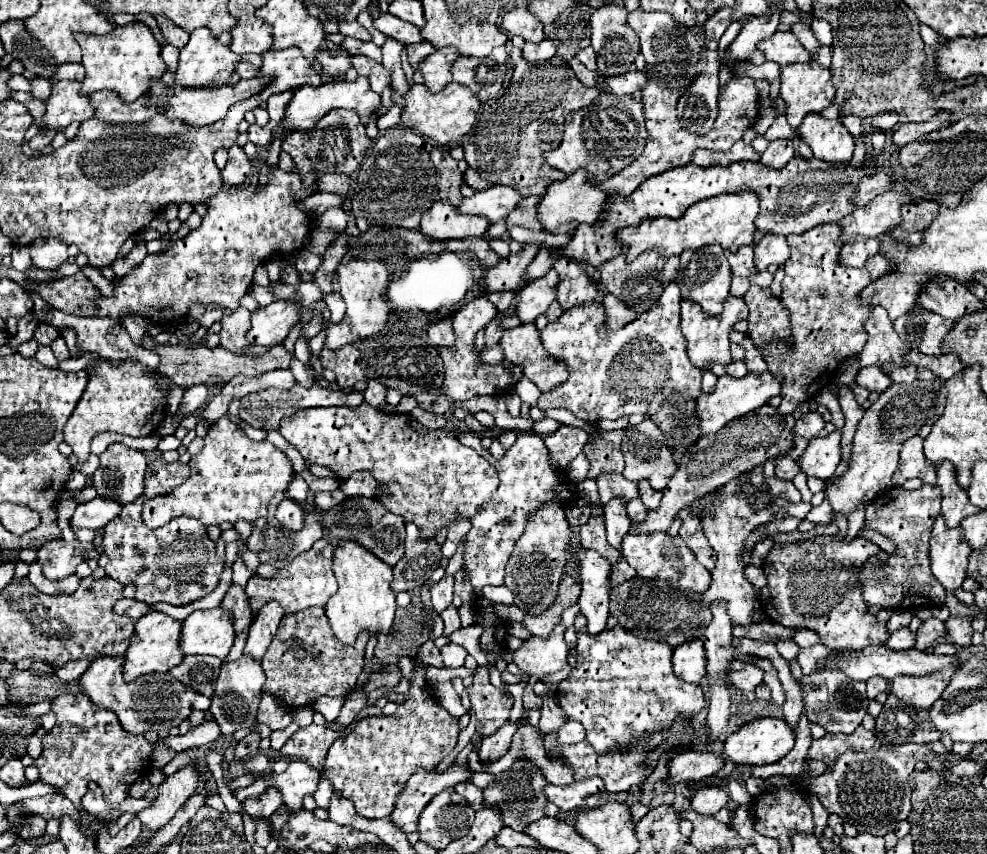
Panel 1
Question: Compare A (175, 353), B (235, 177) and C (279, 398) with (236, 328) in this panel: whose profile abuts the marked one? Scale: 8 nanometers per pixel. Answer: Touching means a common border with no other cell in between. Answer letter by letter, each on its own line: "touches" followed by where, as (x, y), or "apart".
A: touches (230, 351)
B: apart
C: apart

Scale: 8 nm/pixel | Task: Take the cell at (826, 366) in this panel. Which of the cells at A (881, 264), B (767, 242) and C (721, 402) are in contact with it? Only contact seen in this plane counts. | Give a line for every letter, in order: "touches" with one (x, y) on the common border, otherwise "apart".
A: touches (869, 272)
B: touches (789, 250)
C: touches (777, 376)

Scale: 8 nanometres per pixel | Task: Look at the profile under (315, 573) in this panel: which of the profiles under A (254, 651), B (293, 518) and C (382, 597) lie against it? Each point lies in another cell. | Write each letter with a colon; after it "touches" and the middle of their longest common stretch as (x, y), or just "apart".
A: touches (273, 602)
B: apart
C: touches (334, 577)

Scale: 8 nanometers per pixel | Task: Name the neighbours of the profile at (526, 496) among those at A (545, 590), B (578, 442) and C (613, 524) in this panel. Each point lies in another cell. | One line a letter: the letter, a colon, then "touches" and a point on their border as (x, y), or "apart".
A: touches (522, 534)
B: touches (549, 456)
C: apart

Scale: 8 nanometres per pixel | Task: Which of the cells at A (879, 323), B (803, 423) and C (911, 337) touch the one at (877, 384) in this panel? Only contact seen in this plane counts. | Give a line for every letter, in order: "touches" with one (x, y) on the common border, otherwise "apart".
A: touches (871, 365)
B: apart
C: apart

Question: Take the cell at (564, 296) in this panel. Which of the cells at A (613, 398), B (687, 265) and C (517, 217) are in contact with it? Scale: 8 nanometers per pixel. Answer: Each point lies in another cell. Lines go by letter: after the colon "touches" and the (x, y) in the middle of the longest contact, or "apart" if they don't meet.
A: touches (580, 304)
B: apart
C: apart

